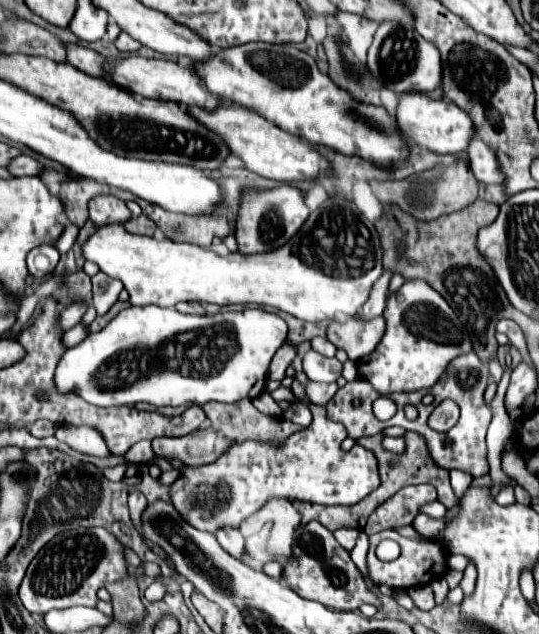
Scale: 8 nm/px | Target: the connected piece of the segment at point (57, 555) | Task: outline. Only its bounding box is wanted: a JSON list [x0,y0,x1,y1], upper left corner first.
[18,529,126,615]

